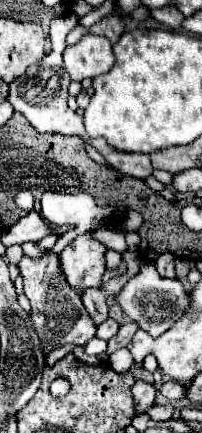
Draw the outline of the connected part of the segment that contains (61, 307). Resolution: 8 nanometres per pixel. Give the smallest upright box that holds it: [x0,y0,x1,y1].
[18,250,96,354]

